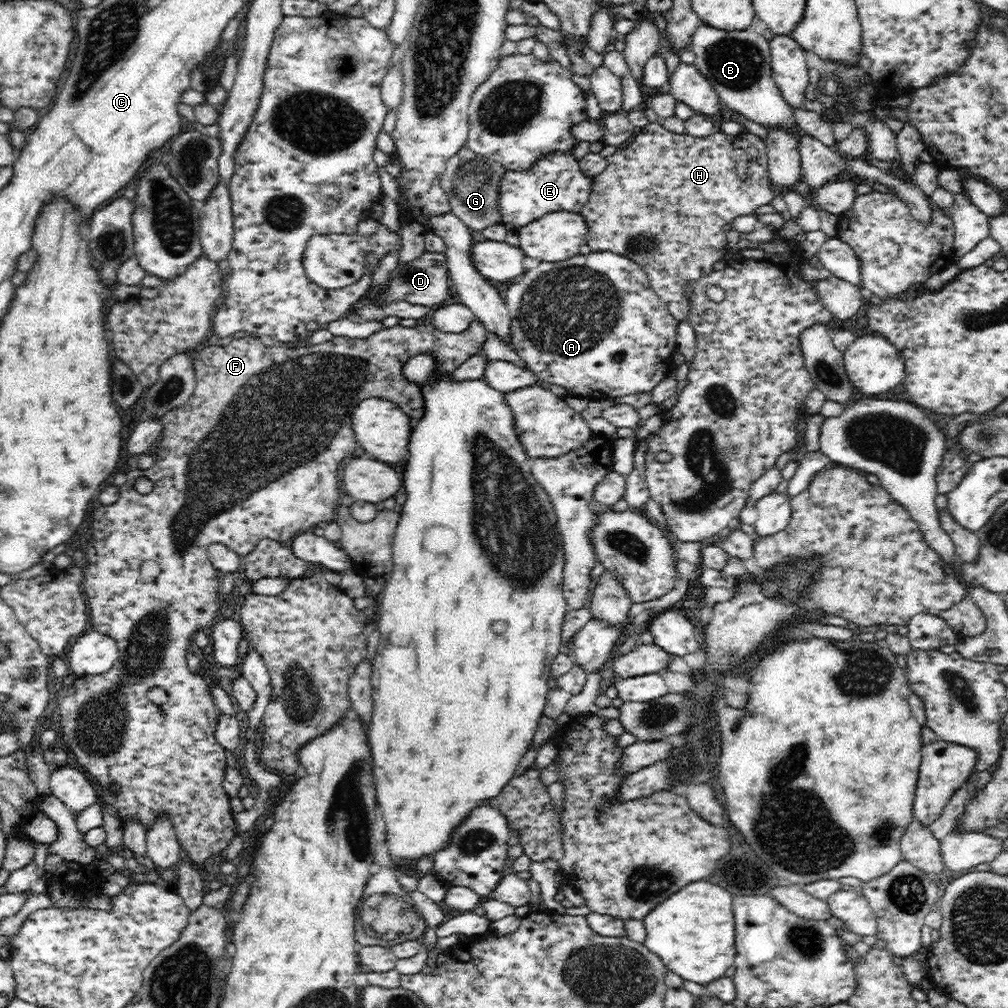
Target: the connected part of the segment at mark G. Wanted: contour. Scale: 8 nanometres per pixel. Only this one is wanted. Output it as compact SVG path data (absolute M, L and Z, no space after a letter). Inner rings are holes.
M464 145L452 156L445 167L440 184L448 195L451 216L456 216L472 231L481 231L488 226L501 223L497 205L499 182L504 178L506 169L499 163L489 162L484 156L474 153Z

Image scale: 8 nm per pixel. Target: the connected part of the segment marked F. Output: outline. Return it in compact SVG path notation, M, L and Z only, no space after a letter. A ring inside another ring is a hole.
M480 320L470 322L464 332L450 333L440 331L434 327L434 323L416 324L413 327L395 325L390 328L380 329L368 338L346 338L345 336L333 336L332 340L322 344L301 347L266 347L258 338L250 335L237 335L228 346L209 345L200 350L193 361L193 370L196 371L196 386L192 396L182 406L169 410L161 418L163 429L161 439L156 448L156 462L149 469L131 470L126 475L126 481L119 486L117 501L111 505L100 505L93 512L92 537L86 546L86 560L88 564L83 568L83 586L85 600L90 609L90 627L100 633L106 633L119 647L119 658L108 672L95 675L80 675L69 686L64 686L58 691L58 714L62 717L60 722L60 734L70 748L70 752L78 758L78 764L82 770L86 770L92 779L100 784L100 794L106 804L116 807L122 828L128 821L140 821L148 830L156 817L168 817L172 821L174 833L185 851L188 860L194 864L202 864L213 855L224 850L230 841L237 835L238 830L234 824L234 812L230 808L230 797L223 787L225 777L226 750L216 741L215 730L219 722L220 712L212 700L211 689L202 678L196 676L188 669L186 655L195 650L193 635L197 630L214 625L216 616L220 614L220 607L224 604L217 579L216 568L207 555L209 544L220 543L236 551L240 556L249 555L251 550L262 539L270 539L287 544L296 535L309 532L316 526L330 523L335 518L337 507L343 494L338 486L338 466L344 458L350 458L354 452L358 452L357 440L332 440L332 420L340 422L342 418L348 420L348 416L363 400L384 399L397 404L413 421L423 415L423 396L421 388L413 382L406 381L402 375L401 366L412 356L418 353L428 353L436 359L437 374L454 373L467 358L477 352L482 353L482 347L487 337L487 330ZM140 476L146 476L152 480L153 489L150 493L141 495L134 489L134 482ZM160 686L167 693L167 701L164 704L155 704L146 694L148 690ZM118 783L118 790L113 792L111 786Z

